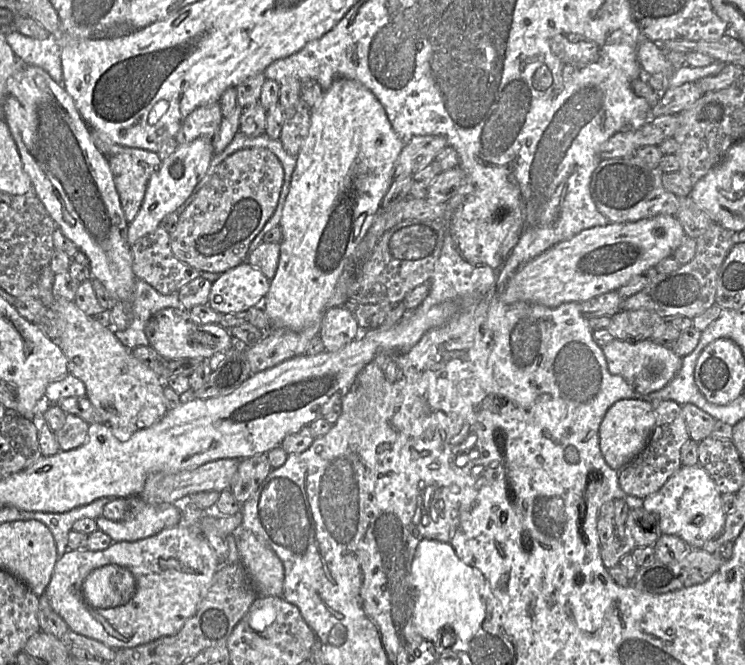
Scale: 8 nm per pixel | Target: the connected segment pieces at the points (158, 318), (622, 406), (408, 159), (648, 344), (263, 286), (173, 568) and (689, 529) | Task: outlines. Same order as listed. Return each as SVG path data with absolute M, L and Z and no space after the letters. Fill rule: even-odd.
M183 307L164 308L148 320L145 334L149 345L167 360L178 358L209 359L216 353L227 353L233 349L233 336L229 329L218 324L202 324L196 321L189 310Z
M622 399L615 402L606 412L599 428L599 444L606 463L620 471L646 446L655 425L655 414L651 401Z
M417 136L405 142L394 168L394 179L412 176L432 163L438 153L448 146L444 136Z
M614 338L602 351L609 372L623 377L641 395L648 395L665 387L679 371L682 358L673 349L666 348L653 339L622 341Z
M248 262L222 273L212 282L208 304L224 314L260 306L270 289L270 280Z
M180 523L143 540L113 542L110 547L101 551L88 549L68 550L63 556L58 558L45 594L53 610L64 619L69 629L73 632L97 640L111 649L132 648L165 636L175 635L179 632L186 621L196 613L200 601L220 566L221 563L207 538L196 530Z
M700 465L681 466L657 492L643 500L642 508L657 516L661 535L676 535L683 539L690 549L700 549L708 540L716 536L725 524L726 513L722 508L721 496L713 479Z

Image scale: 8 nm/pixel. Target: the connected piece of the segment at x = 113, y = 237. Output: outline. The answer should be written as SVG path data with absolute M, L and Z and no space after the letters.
M18 61L17 70L7 82L3 111L34 191L58 229L88 257L91 277L100 280L116 300L109 327L125 330L130 324L130 312L124 303L129 302L136 281L128 243L129 223L110 165L94 144L91 128L62 83L55 82L42 68L23 61Z

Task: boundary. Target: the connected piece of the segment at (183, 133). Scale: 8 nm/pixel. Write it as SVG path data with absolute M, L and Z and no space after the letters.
M219 101L199 106L186 116L174 138L178 144L185 144L200 137L212 139L222 119Z

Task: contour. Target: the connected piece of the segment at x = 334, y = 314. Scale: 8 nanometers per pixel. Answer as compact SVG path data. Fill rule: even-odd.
M346 306L326 309L321 319L319 337L325 351L336 352L361 334L358 322Z

